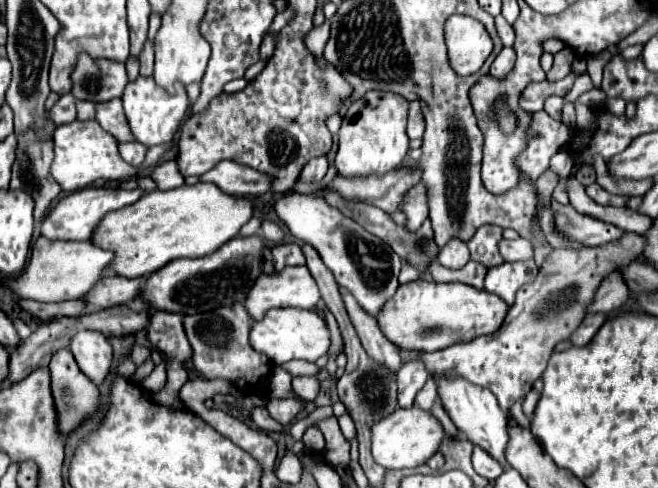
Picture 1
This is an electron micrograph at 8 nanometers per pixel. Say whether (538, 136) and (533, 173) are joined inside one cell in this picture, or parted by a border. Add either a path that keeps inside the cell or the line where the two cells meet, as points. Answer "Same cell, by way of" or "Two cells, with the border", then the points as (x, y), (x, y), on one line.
Same cell, by way of (540, 168)

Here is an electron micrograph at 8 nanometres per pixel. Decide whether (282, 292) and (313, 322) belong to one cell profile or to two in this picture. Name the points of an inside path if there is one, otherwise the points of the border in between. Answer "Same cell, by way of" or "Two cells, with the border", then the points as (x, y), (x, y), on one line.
Two cells, with the border (252, 321), (261, 321), (265, 317), (265, 314), (272, 309), (316, 309)

